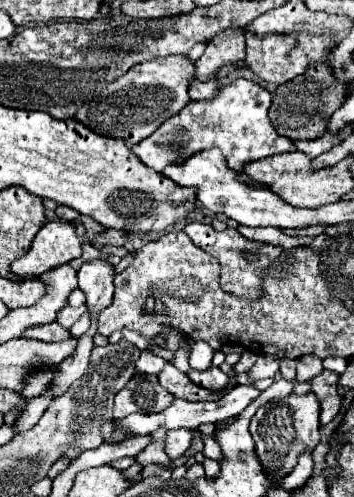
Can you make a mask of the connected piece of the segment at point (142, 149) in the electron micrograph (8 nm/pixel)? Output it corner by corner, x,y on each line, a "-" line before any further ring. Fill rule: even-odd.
246,78
232,80
230,84
222,86
218,94
210,100
188,102
176,116
168,118
154,134
134,144
132,152
140,160
144,160
148,168
162,174
162,170
168,164
182,164
184,160
188,160
188,156
194,156
196,152
216,146
222,150
226,164
236,172
240,172
242,166
252,160
262,160
274,154
296,150
294,142
280,136
270,124
268,120
270,102
272,102
270,92
260,88
252,80

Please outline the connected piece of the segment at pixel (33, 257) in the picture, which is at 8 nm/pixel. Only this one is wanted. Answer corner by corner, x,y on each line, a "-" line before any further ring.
52,220
36,234
30,250
12,262
10,274
20,280
40,278
44,272
50,272
50,268
68,264
80,254
82,248
74,224
66,220

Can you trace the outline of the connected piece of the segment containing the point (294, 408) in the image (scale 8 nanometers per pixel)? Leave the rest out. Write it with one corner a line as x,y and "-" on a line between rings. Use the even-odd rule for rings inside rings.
290,394
284,400
278,402
268,402
264,404
252,418
250,422
250,432
256,444
256,456
260,464
264,464
268,476
272,480
282,480
292,472
292,466
296,466
296,460
300,452
314,450
320,442
320,404
314,394
306,396
296,396

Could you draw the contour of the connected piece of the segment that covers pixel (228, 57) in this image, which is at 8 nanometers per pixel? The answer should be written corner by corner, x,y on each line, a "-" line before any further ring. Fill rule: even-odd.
240,28
226,30
218,34
204,50
204,54
196,60
196,78
200,82
210,82
216,78
220,66
236,64
244,58
244,34

